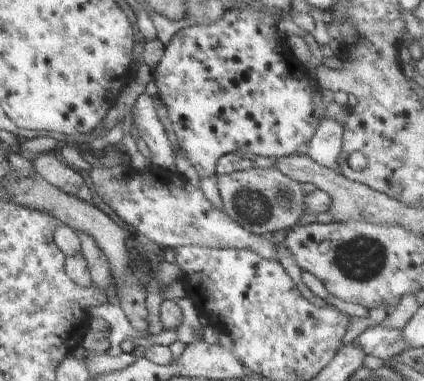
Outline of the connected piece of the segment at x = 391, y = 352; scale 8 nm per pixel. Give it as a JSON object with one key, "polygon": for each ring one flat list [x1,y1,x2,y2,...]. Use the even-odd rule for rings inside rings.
{"polygon":[[380,325,364,327,361,334,353,340,364,355,370,354,385,363,393,361,402,350,408,349,402,338,402,330]]}

